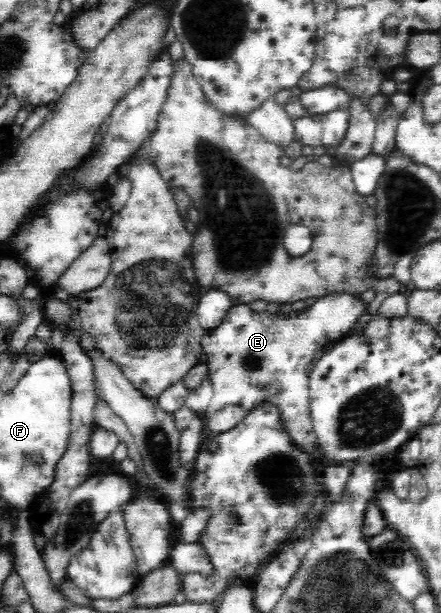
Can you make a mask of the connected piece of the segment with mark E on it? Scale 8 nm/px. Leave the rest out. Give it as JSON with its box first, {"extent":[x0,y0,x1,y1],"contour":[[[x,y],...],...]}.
{"extent":[201,290,367,454],"contour":[[[346,290],[334,291],[324,297],[316,299],[314,305],[306,309],[287,315],[280,313],[271,314],[267,311],[255,313],[250,305],[233,306],[219,327],[206,331],[201,340],[203,362],[209,370],[209,380],[213,387],[213,396],[209,406],[201,414],[208,421],[222,407],[236,405],[244,412],[250,412],[260,405],[273,405],[279,411],[279,423],[284,428],[284,434],[294,446],[302,451],[316,454],[316,437],[314,428],[311,427],[309,412],[309,374],[310,364],[318,353],[322,353],[323,346],[327,343],[337,344],[350,337],[358,317],[365,315],[367,307],[362,303],[361,297]]]}

